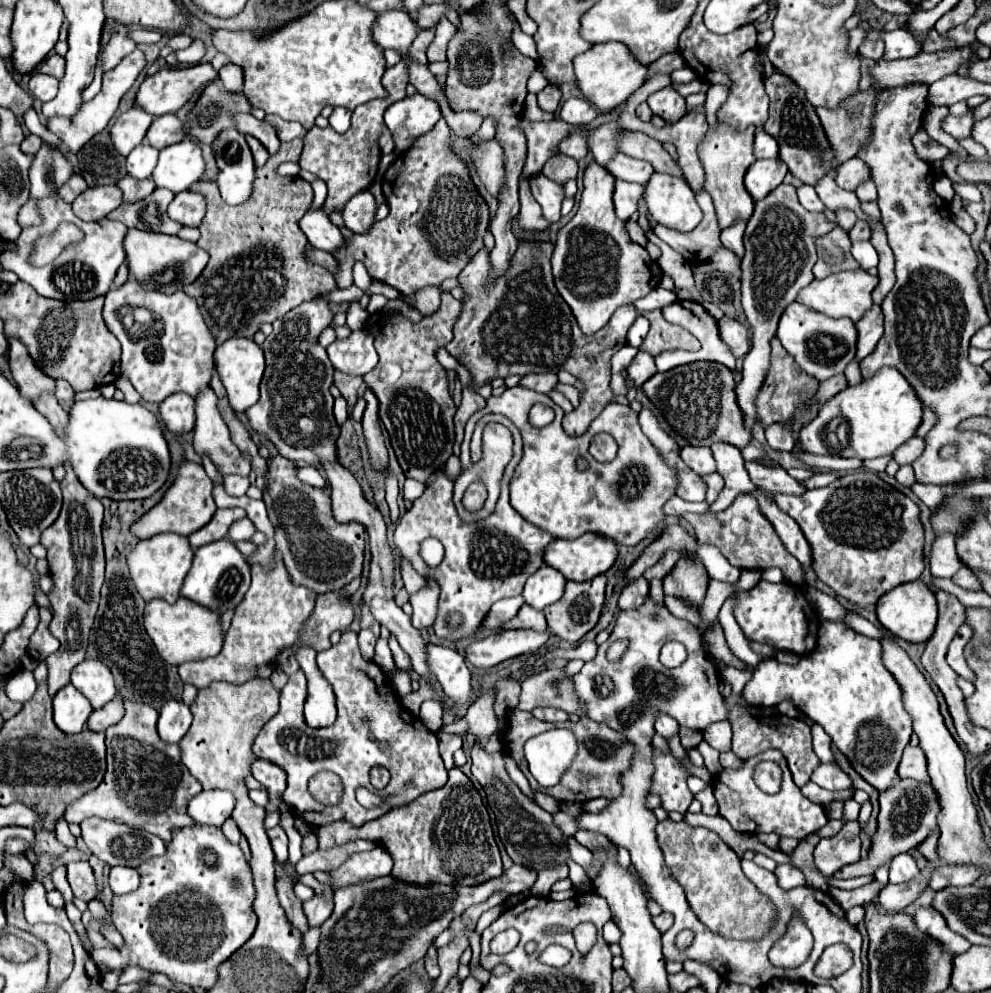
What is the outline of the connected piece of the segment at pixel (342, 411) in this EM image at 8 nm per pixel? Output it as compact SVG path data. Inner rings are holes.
M338 397L334 401L334 417L336 417L336 423L342 425L346 419L348 419L348 413L346 413L346 399L344 397Z

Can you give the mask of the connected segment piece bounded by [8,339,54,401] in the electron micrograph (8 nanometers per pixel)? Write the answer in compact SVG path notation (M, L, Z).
M8 339L8 343L10 343L8 361L18 391L30 401L34 401L42 391L54 393L54 379L36 367L26 345L20 339Z

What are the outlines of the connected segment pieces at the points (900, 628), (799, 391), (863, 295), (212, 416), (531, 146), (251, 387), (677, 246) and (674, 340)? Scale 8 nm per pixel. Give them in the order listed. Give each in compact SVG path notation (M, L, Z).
M920 579L902 583L894 587L892 591L884 593L878 603L876 603L876 615L882 627L886 627L890 633L896 637L908 641L908 643L926 643L936 627L936 617L938 617L938 605L934 599L934 591L922 583Z
M772 339L772 365L770 365L770 373L758 393L756 399L756 407L758 407L758 421L768 427L772 423L784 423L790 421L790 417L794 415L796 407L806 403L808 399L812 399L816 395L818 389L818 381L810 375L806 375L794 361L794 357L790 357L786 353L786 349L782 347L782 343L778 339Z
M864 269L840 271L840 273L828 275L826 279L814 279L798 293L796 301L828 317L848 317L852 321L858 321L872 307L872 291L876 285L878 285L878 277L870 275Z
M212 389L202 391L196 397L196 425L194 425L194 449L198 455L208 455L222 475L250 473L250 461L240 455L238 447L230 441L230 431L222 425L218 415L216 395Z
M524 119L520 121L520 127L524 129L524 135L528 139L528 157L526 157L526 167L524 175L530 179L532 175L538 175L550 159L550 155L558 153L558 143L576 131L576 125L568 125L564 121L540 121L540 123L526 123Z
M230 337L226 343L222 343L216 353L214 353L214 361L216 361L216 371L226 387L228 393L228 401L230 407L240 413L246 411L248 407L252 407L258 401L258 385L264 373L264 353L262 349L246 337Z
M702 189L702 211L704 219L690 233L680 233L674 229L666 229L662 225L656 225L652 231L658 239L662 239L674 251L678 251L686 261L692 263L694 259L698 263L706 263L722 247L722 243L720 243L720 225L716 219L714 203L704 189Z
M648 311L644 317L650 321L650 331L644 337L642 351L648 351L650 355L660 355L662 351L672 349L686 349L686 351L698 351L698 339L694 339L686 329L668 323L662 317L662 311Z

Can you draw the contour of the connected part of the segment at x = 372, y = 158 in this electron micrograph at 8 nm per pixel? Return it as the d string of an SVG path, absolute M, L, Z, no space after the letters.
M398 63L390 69L386 69L382 83L388 91L388 97L384 99L374 99L370 103L360 105L354 113L352 113L352 125L346 133L336 133L332 127L320 129L320 127L312 127L306 135L304 135L304 149L300 155L300 167L304 171L314 173L316 177L320 177L322 181L326 181L328 185L328 197L324 203L326 213L330 213L332 209L342 211L342 207L350 201L350 197L354 197L354 193L368 189L376 177L378 171L378 161L380 161L380 145L378 145L378 137L382 131L382 115L386 111L386 107L390 107L394 101L400 101L406 97L406 85L408 85L408 75L406 75L406 65Z

